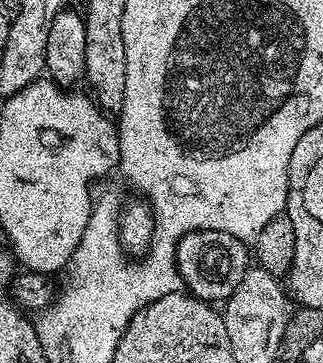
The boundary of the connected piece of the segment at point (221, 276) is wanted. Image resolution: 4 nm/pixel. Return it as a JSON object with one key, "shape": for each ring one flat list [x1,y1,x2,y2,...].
{"shape":[[191,231,176,244,176,267,180,271,183,286,200,300,227,301,234,289,238,289,249,266,249,244,230,233]]}

